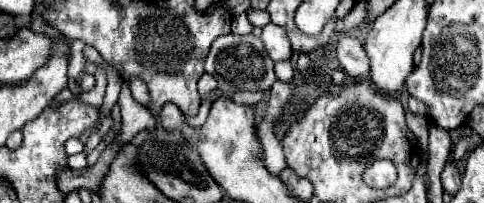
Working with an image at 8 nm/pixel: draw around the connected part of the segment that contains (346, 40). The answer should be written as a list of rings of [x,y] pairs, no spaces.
[[[340,34],[338,38],[338,60],[342,70],[350,76],[368,76],[370,72],[370,58],[366,66],[366,52],[358,38],[350,34]]]

